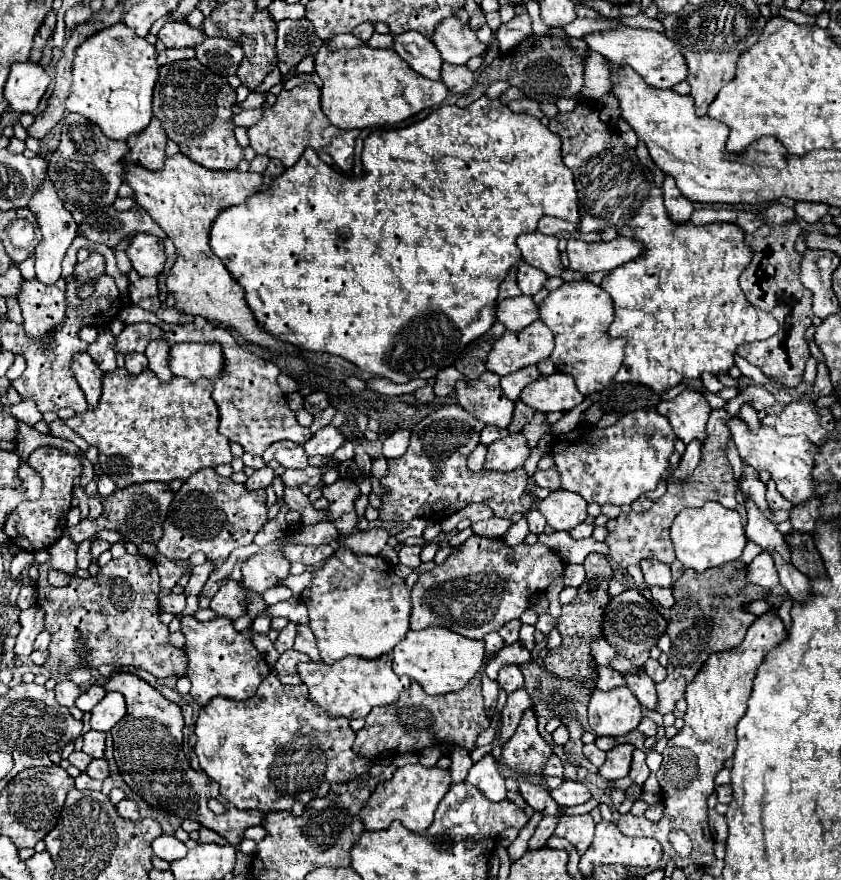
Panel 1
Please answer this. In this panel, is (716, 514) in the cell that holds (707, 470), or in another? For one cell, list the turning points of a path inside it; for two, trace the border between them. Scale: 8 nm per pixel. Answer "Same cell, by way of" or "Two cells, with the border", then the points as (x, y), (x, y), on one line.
Two cells, with the border (675, 550), (670, 537), (670, 529), (673, 525), (673, 520), (685, 508), (700, 508), (708, 501), (715, 501), (725, 506), (725, 508), (736, 509)

